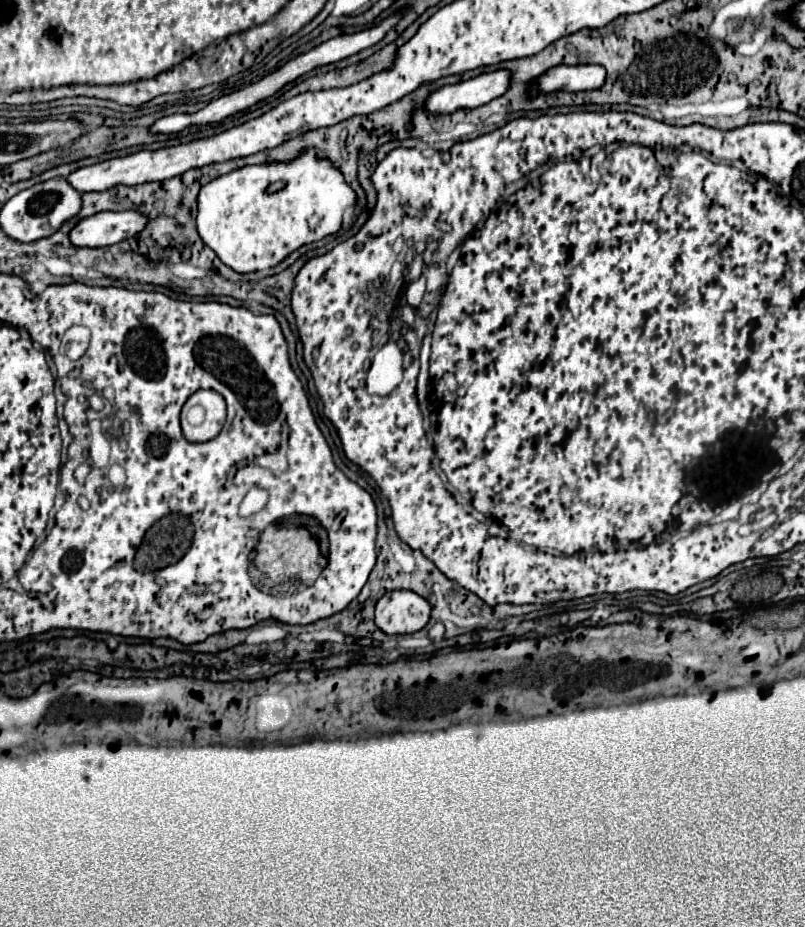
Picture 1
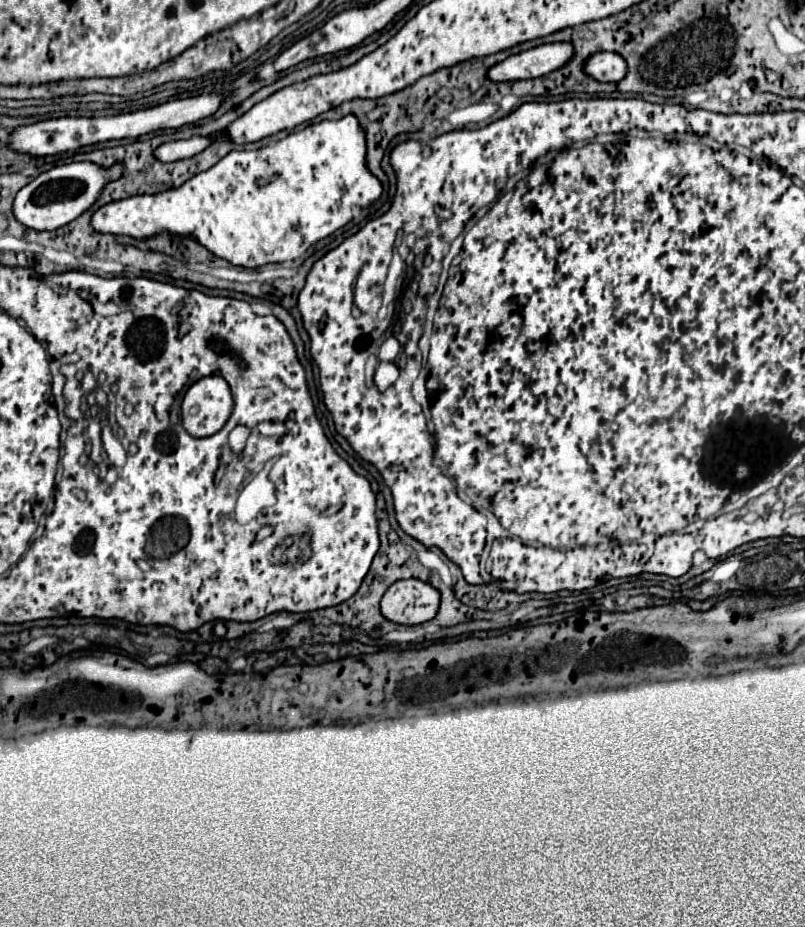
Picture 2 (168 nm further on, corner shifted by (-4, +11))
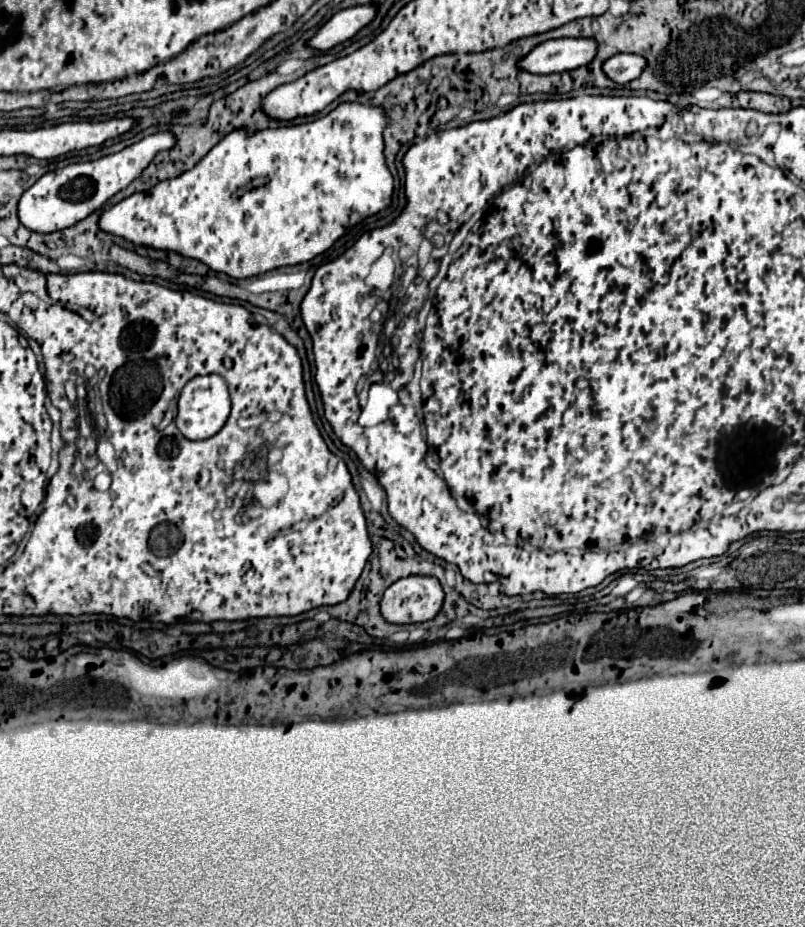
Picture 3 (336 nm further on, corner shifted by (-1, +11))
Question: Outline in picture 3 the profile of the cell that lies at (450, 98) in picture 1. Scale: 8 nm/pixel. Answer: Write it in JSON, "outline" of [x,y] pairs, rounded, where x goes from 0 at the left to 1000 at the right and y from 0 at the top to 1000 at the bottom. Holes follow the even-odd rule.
{"outline":[[[683,42],[666,49],[646,68],[643,74],[656,79],[698,79],[730,70],[740,59],[740,44],[735,42]]]}

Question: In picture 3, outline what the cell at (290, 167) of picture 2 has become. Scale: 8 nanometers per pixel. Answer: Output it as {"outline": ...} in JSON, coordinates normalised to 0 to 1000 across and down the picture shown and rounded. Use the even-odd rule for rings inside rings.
{"outline":[[[425,111],[388,133],[330,139],[313,148],[303,141],[288,141],[241,182],[224,191],[199,195],[186,206],[166,208],[132,225],[124,234],[124,247],[169,264],[219,271],[229,277],[246,279],[263,292],[281,294],[291,301],[385,282],[427,254],[437,228],[465,232],[484,221],[489,195],[475,167],[477,137],[480,124],[475,118]]]}

